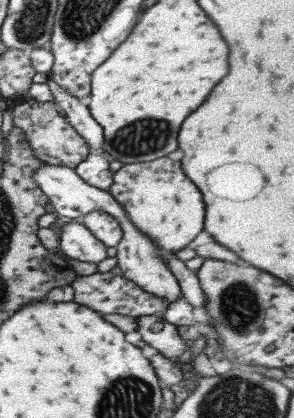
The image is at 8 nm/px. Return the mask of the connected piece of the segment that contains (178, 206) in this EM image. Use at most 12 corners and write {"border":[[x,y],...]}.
{"border":[[169,157],[125,164],[108,192],[176,254],[204,229],[205,202]]}

